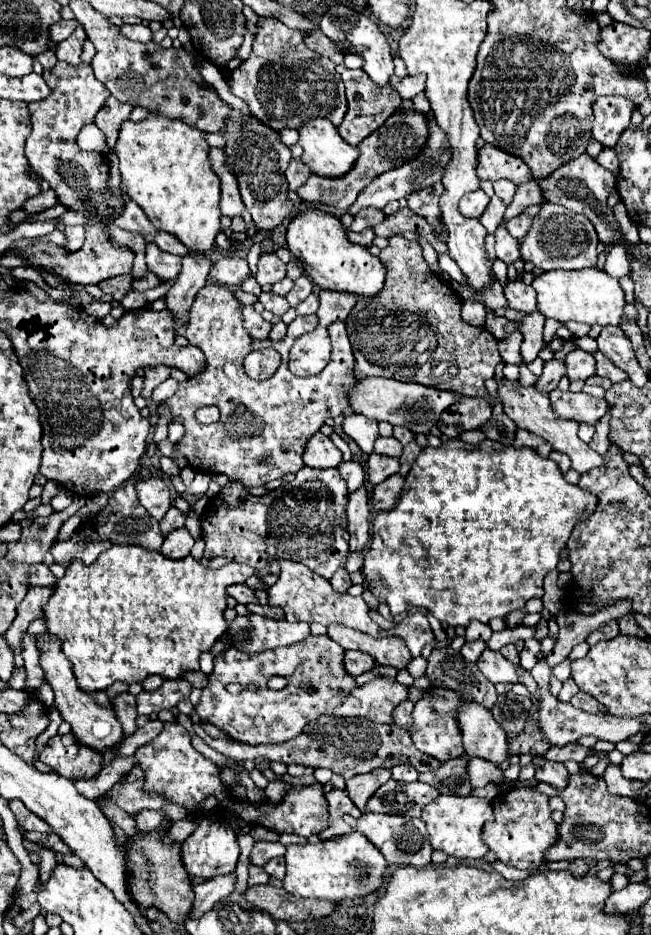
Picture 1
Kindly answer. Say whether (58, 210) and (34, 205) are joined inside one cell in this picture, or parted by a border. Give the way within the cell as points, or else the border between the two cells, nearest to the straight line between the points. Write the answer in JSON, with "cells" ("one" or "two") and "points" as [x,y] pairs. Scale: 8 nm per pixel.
{"cells":"two","points":[[31,214],[37,214],[43,211],[47,211],[47,209],[51,209],[55,205],[59,204]]}

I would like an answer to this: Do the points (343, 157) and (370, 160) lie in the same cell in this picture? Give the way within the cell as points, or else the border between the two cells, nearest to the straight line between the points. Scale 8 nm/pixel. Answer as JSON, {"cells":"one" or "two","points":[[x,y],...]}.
{"cells":"two","points":[[312,174],[332,178],[345,176],[345,173],[352,169],[352,166],[356,164],[357,159],[360,157],[358,146]]}

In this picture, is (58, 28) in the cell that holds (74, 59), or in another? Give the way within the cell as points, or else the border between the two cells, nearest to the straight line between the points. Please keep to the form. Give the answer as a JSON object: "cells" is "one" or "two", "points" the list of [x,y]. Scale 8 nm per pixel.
{"cells":"two","points":[[54,46],[57,43],[61,43],[61,41],[67,39],[67,37],[70,37],[74,33],[74,30],[78,27],[78,24]]}

